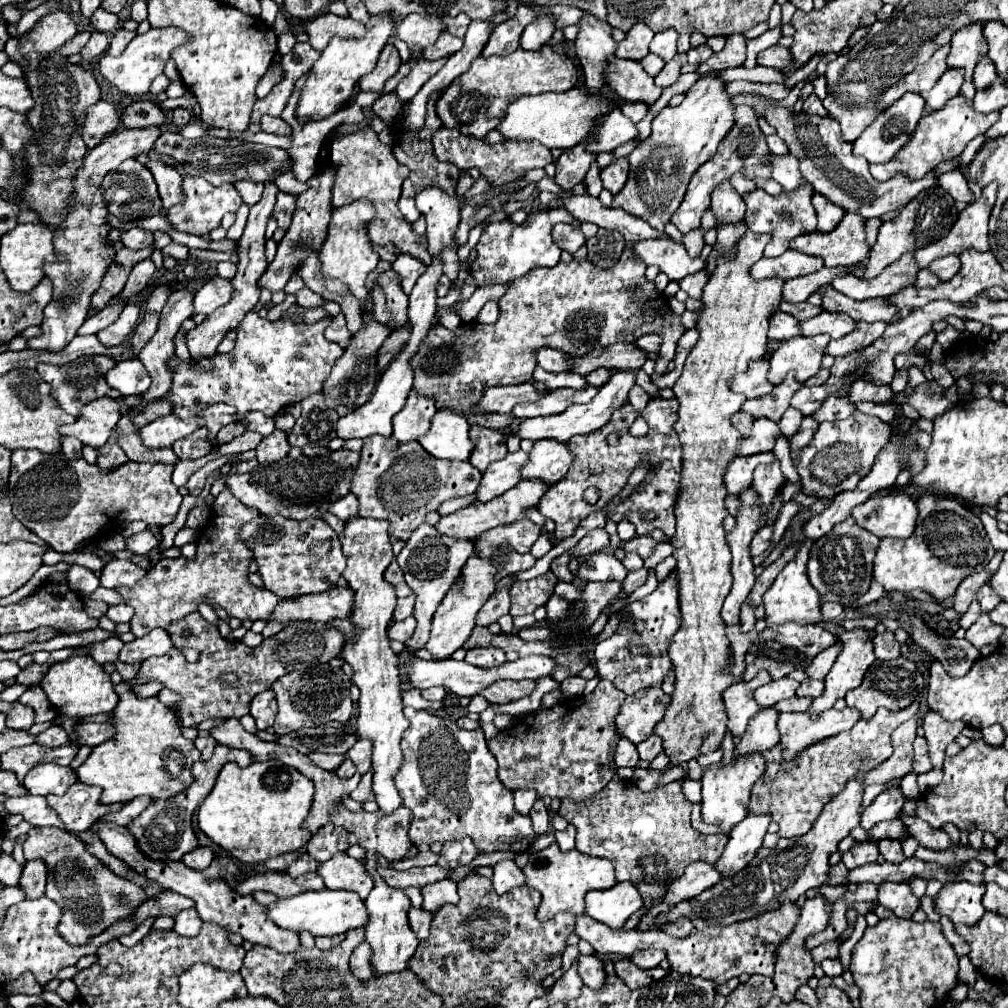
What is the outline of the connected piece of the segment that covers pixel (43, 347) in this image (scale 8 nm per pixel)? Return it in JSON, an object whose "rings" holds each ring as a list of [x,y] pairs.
{"rings":[[[101,189],[93,197],[91,205],[75,205],[67,213],[67,219],[53,231],[53,245],[57,253],[65,253],[67,259],[63,263],[45,263],[43,271],[53,281],[53,301],[45,307],[45,317],[41,323],[41,335],[27,339],[29,349],[37,351],[61,351],[69,341],[77,335],[77,329],[83,325],[87,317],[87,309],[91,305],[93,291],[99,289],[99,283],[113,261],[115,249],[105,245],[105,237],[109,227],[105,225],[105,203],[101,199]]]}

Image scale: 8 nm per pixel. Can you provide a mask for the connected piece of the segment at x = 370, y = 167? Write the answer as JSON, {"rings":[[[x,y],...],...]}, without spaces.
{"rings":[[[363,127],[361,131],[335,137],[331,143],[331,163],[335,165],[335,185],[333,185],[333,199],[331,205],[335,209],[349,205],[357,199],[369,199],[377,211],[375,219],[367,225],[367,233],[373,243],[385,245],[395,243],[401,253],[411,253],[413,257],[421,259],[423,263],[431,263],[431,255],[427,251],[425,239],[411,231],[411,225],[403,221],[397,201],[401,195],[401,183],[407,179],[409,169],[397,163],[391,145],[379,141],[377,133],[371,127]]]}

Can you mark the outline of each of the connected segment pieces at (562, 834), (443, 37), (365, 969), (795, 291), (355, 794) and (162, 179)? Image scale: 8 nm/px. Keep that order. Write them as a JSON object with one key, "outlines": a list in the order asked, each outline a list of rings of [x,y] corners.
{"outlines":[[[[567,825],[565,831],[555,831],[555,841],[563,851],[571,851],[575,847],[575,829],[573,825]]],[[[441,33],[439,39],[435,41],[433,47],[427,47],[423,51],[425,59],[441,59],[441,57],[449,57],[453,53],[457,53],[463,47],[463,39],[457,39],[449,33]]],[[[361,943],[353,955],[351,955],[351,961],[349,961],[349,969],[351,973],[361,979],[361,981],[367,981],[373,977],[373,963],[371,963],[371,957],[373,957],[373,951],[369,947],[369,943]]],[[[823,267],[821,271],[813,273],[813,275],[805,275],[805,277],[797,277],[793,281],[785,281],[785,287],[783,287],[783,299],[781,301],[787,301],[787,303],[801,303],[805,301],[811,293],[817,291],[817,287],[821,285],[829,285],[835,277],[839,275],[845,275],[845,269],[843,267],[835,267],[835,269],[827,269]]],[[[371,771],[361,779],[359,787],[355,791],[351,791],[351,799],[359,801],[359,803],[365,803],[365,801],[375,801],[375,793],[371,789]]],[[[151,159],[145,167],[155,177],[155,183],[159,187],[159,195],[161,195],[161,201],[163,201],[165,209],[169,209],[171,205],[183,201],[183,193],[181,193],[183,177],[181,177],[181,173],[175,167],[165,165],[161,161],[155,161],[155,159]]]]}

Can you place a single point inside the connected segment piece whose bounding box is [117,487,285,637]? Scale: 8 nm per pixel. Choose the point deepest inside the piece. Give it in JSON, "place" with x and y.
{"place":[173,588]}

